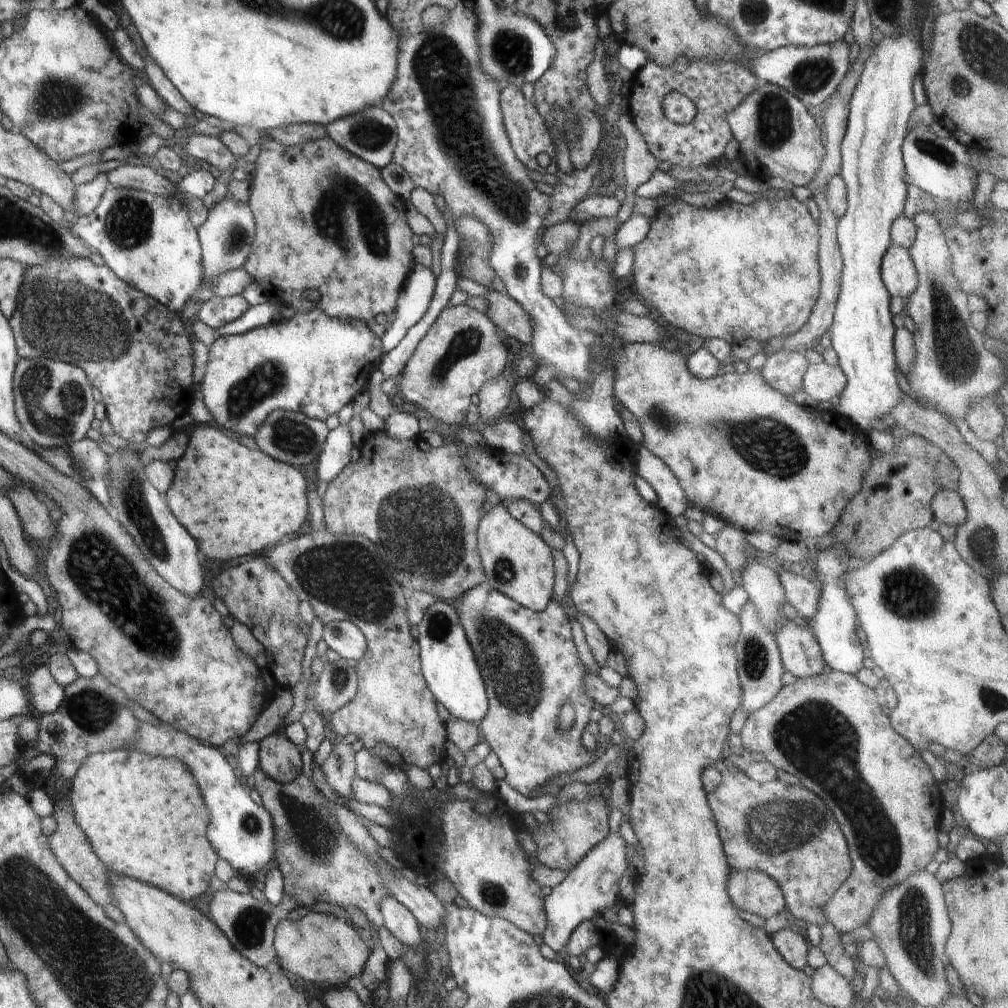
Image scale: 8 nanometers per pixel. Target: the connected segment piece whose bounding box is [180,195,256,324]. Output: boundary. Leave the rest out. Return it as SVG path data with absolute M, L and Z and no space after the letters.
M227 195L222 201L210 208L208 218L196 230L201 246L204 280L196 288L194 296L188 300L188 304L186 304L180 313L182 318L189 324L196 318L200 304L202 303L199 290L202 289L203 285L208 284L209 290L214 294L216 278L220 274L244 269L244 262L246 262L248 254L252 252L252 240L256 236L256 224L254 224L254 214L252 214L249 204L247 202L240 202L240 200L235 199L233 196Z

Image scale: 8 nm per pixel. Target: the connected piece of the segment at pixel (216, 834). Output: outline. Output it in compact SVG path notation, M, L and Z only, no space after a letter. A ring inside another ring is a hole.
M138 720L138 736L132 748L146 754L160 756L176 756L190 766L190 772L198 780L206 806L210 808L210 828L208 840L212 842L219 858L226 860L237 874L245 879L254 880L258 872L262 872L273 864L274 833L273 822L266 807L259 806L246 788L241 786L242 776L228 764L226 757L216 747L200 744L198 740L188 738L182 732L176 732L170 726L152 726ZM244 872L244 873L242 873Z

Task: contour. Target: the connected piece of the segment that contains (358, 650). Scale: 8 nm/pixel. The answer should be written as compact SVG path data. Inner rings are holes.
M332 621L324 623L322 640L340 656L345 659L362 660L367 642L360 629L350 621Z

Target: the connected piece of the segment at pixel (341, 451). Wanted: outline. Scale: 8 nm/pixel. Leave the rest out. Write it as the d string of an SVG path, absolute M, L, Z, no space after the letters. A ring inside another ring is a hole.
M341 424L337 428L329 430L324 446L317 458L317 487L323 482L330 484L346 468L346 465L351 462L352 446L350 428L347 424Z

